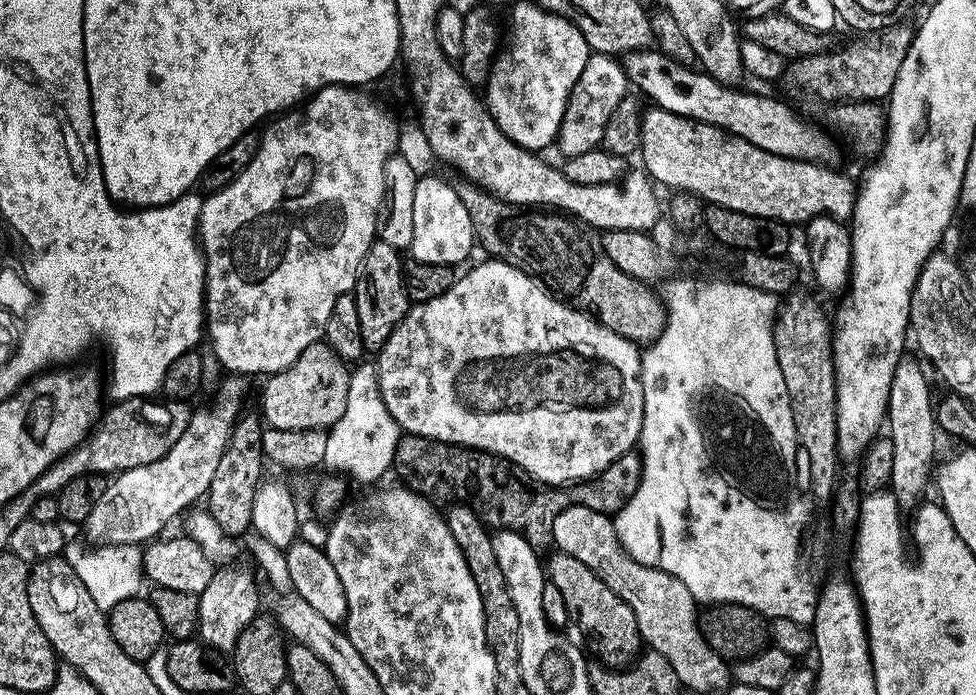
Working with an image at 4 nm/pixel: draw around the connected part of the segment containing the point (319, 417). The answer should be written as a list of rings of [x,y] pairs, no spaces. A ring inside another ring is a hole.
[[[326,342],[306,346],[289,368],[271,373],[264,384],[263,423],[278,430],[314,430],[331,428],[342,410],[350,386],[349,365]]]

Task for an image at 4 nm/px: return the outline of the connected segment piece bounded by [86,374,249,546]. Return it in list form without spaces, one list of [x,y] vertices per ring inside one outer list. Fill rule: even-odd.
[[[228,374],[215,385],[216,397],[209,408],[193,411],[182,438],[166,450],[158,462],[146,466],[134,466],[119,473],[109,483],[106,494],[94,506],[94,514],[86,522],[88,536],[97,545],[136,544],[154,541],[163,533],[163,528],[176,515],[189,509],[207,497],[210,482],[217,472],[218,462],[230,442],[232,428],[245,411],[244,399],[248,396],[249,381],[239,374]]]

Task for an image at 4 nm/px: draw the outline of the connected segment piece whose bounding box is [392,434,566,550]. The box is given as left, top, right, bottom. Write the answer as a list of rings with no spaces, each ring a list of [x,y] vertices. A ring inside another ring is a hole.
[[[401,435],[394,450],[392,468],[400,475],[399,483],[403,487],[433,502],[453,496],[453,501],[470,505],[489,529],[525,536],[529,533],[528,526],[532,526],[533,533],[528,536],[528,541],[537,550],[552,544],[554,518],[558,518],[566,506],[563,487],[535,480],[529,472],[522,470],[522,466],[503,460],[493,452],[466,448],[462,444],[444,444],[425,436]]]

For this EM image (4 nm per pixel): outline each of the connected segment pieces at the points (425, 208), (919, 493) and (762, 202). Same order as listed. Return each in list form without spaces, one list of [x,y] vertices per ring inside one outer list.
[[[421,175],[414,186],[414,242],[411,259],[427,264],[459,266],[474,248],[470,214],[460,192],[452,189],[440,176]]]
[[[900,359],[894,370],[886,417],[886,436],[893,442],[890,491],[904,510],[915,509],[925,499],[924,491],[927,488],[929,491],[930,477],[934,472],[932,459],[936,456],[936,436],[938,437],[934,395],[932,396],[932,388],[928,385],[928,376],[924,373],[925,365],[908,359]]]
[[[657,106],[650,108],[640,121],[638,156],[644,159],[643,171],[657,185],[692,192],[708,204],[779,220],[789,226],[807,225],[816,216],[851,221],[858,188],[855,183],[852,185],[850,177],[835,172],[835,167],[779,157],[722,128],[680,117]]]

